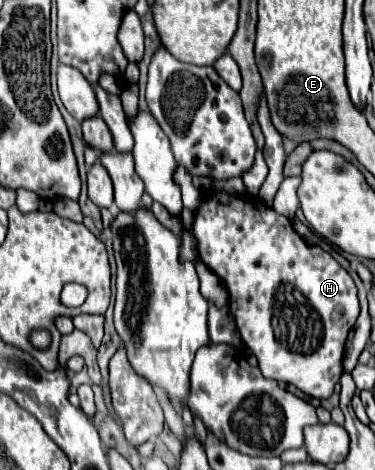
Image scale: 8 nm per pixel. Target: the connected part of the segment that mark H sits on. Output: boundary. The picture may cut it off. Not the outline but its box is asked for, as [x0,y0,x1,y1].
[193,193,359,399]

